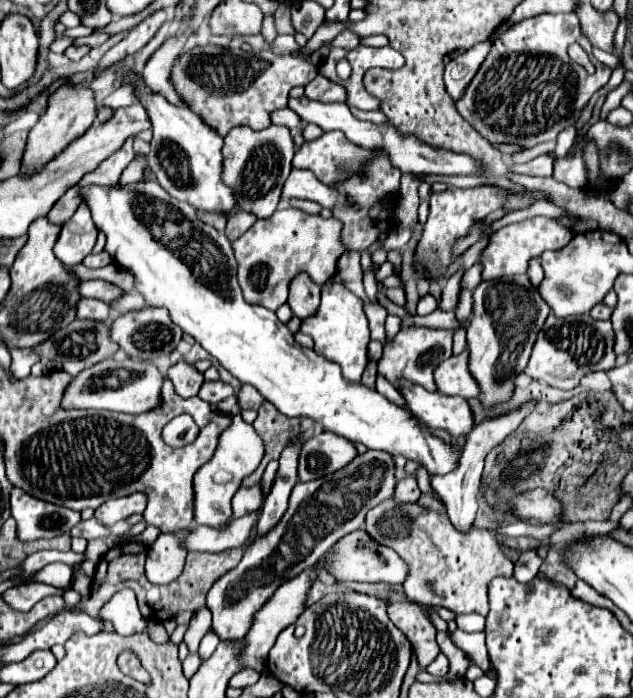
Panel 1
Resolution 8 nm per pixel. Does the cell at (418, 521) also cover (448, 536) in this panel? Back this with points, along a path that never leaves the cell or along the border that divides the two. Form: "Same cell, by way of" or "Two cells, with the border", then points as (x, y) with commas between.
Same cell, by way of (433, 532)

